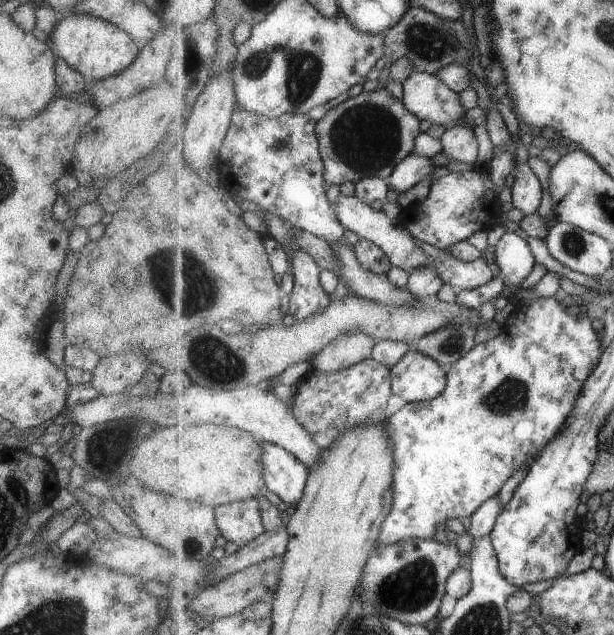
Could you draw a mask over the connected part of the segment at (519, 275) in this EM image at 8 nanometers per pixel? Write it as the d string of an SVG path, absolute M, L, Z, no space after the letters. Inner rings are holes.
M507 232L497 246L497 263L501 267L503 276L509 287L512 287L511 302L517 291L522 289L525 279L533 273L537 259L527 239L515 232Z

